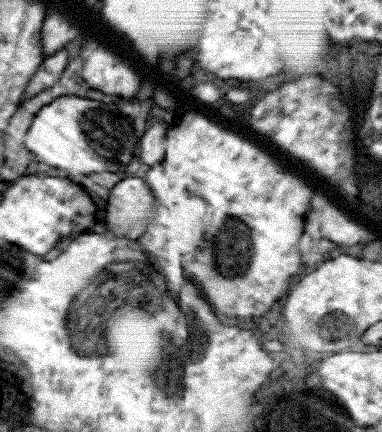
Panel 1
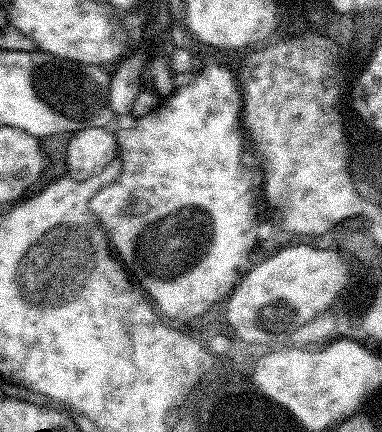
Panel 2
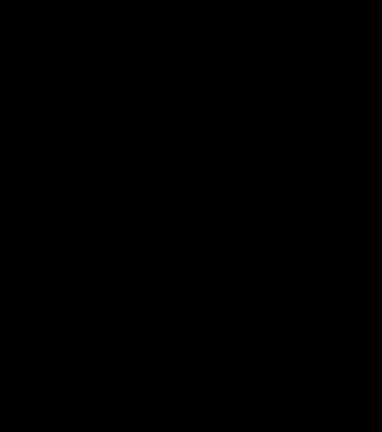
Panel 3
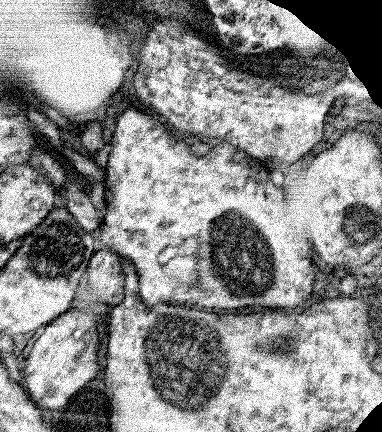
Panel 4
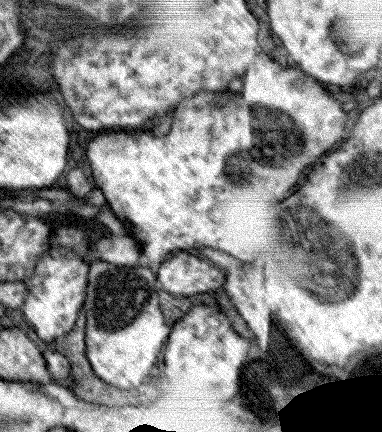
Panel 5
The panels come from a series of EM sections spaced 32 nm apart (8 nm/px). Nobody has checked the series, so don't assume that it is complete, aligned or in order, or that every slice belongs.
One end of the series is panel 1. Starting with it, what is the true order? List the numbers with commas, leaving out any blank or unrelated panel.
1, 5, 4, 2

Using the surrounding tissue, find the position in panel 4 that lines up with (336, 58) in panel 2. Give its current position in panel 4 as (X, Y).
(185, 27)

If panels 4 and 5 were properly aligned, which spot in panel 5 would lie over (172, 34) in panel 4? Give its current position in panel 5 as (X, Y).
(68, 56)

